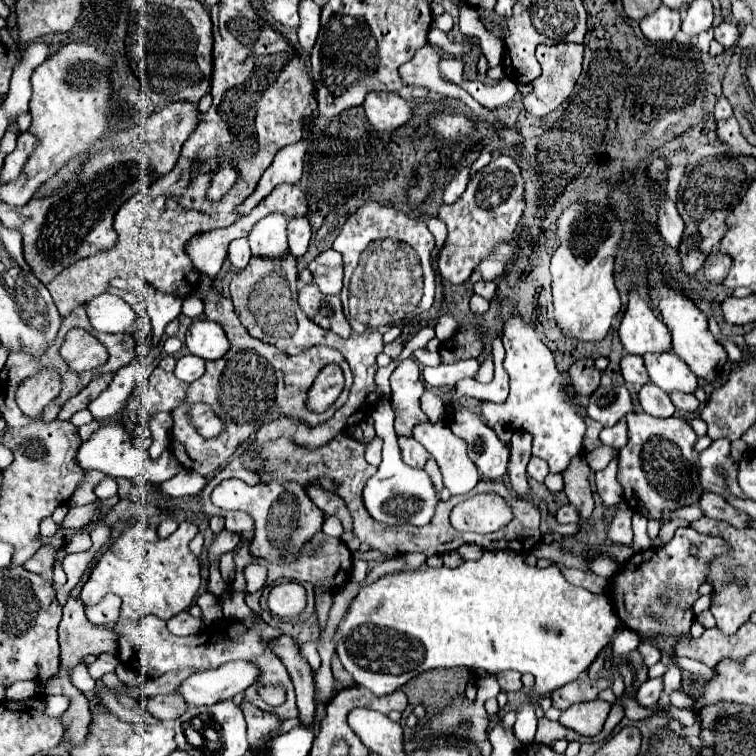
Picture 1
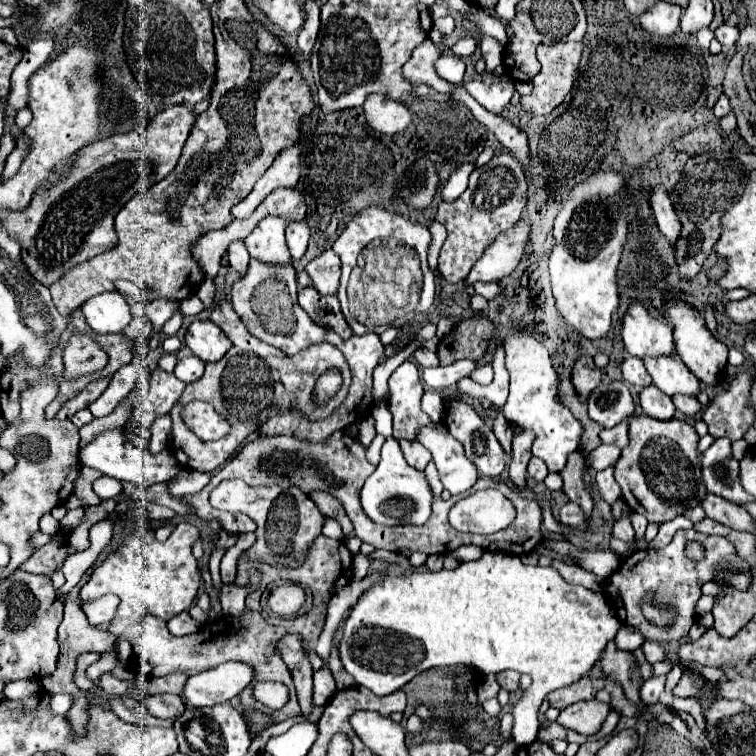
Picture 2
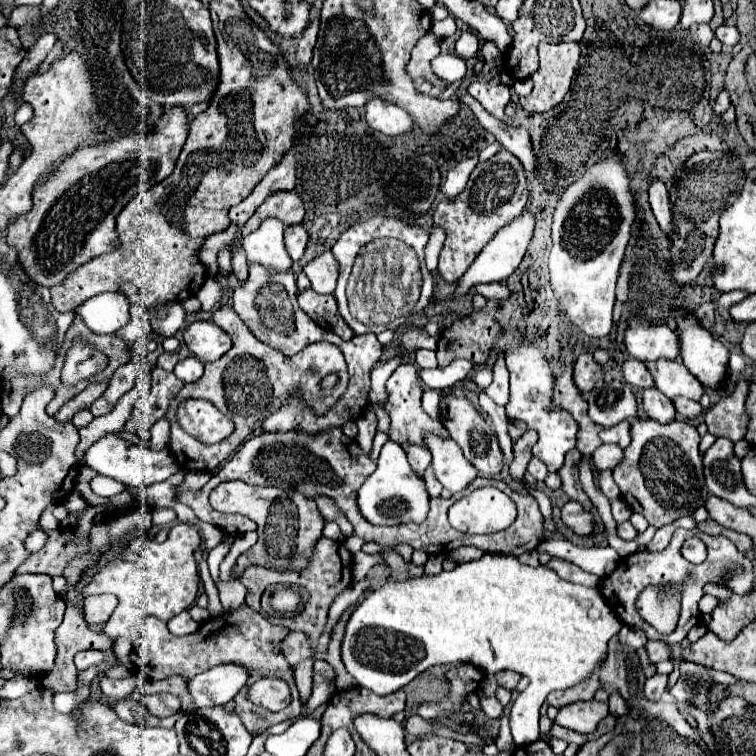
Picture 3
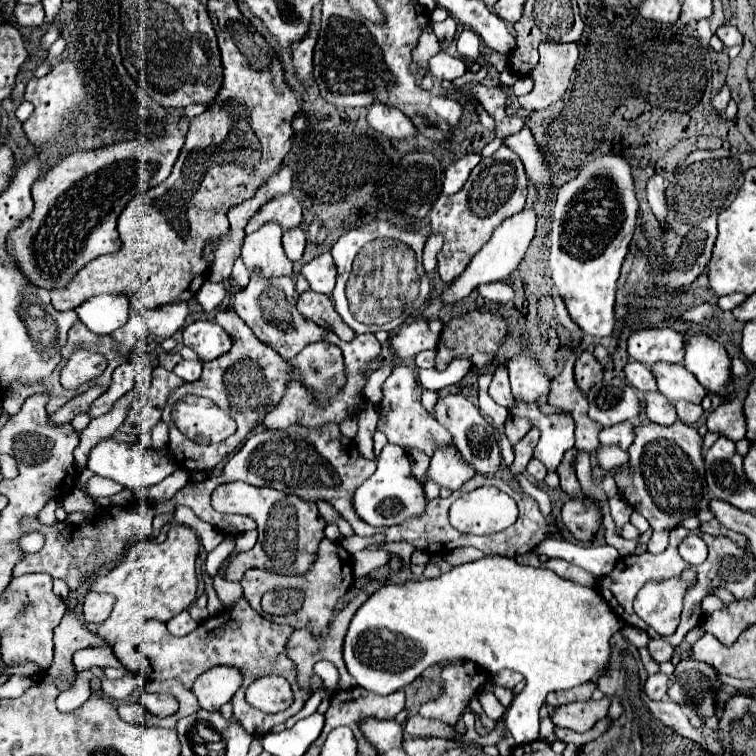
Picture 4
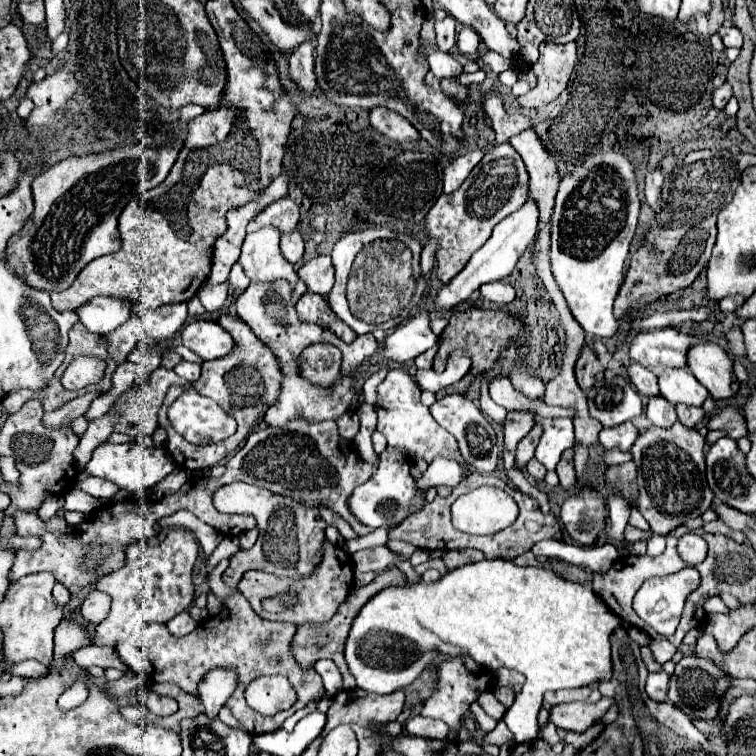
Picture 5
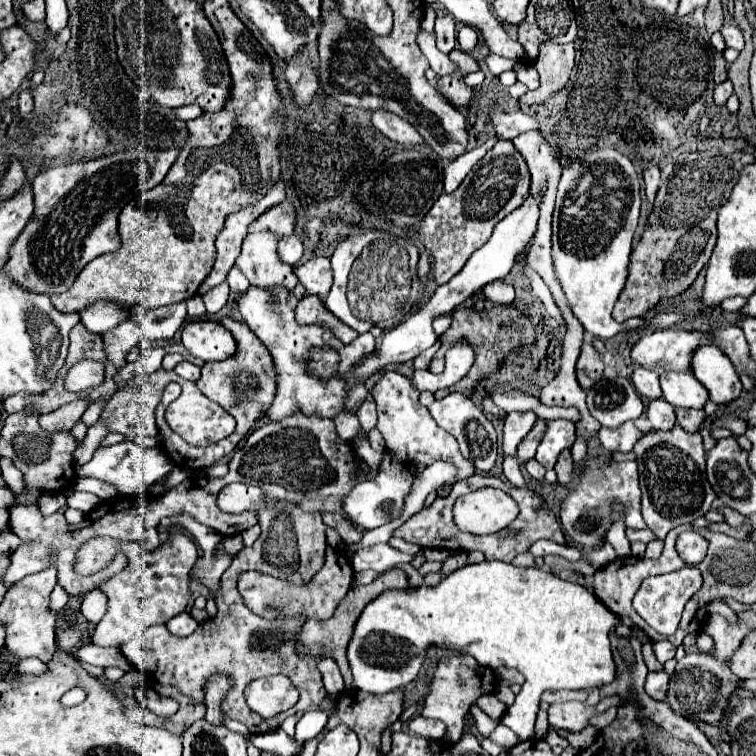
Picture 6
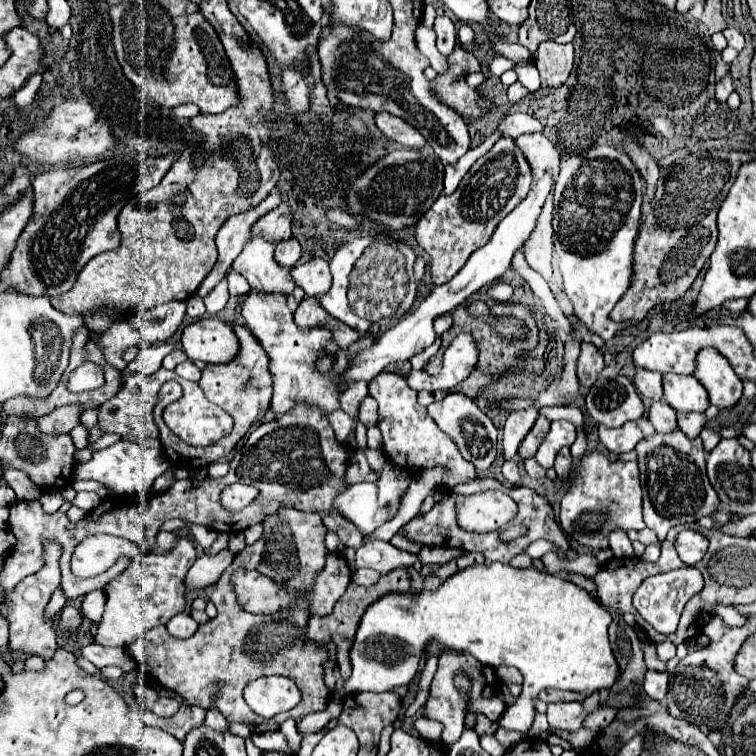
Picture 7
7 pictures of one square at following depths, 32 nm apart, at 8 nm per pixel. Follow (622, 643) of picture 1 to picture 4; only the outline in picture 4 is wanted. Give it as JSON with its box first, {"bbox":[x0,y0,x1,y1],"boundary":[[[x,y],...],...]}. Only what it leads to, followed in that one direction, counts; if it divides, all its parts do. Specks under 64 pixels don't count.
{"bbox":[621,627,650,648],"boundary":[[[623,627],[621,633],[630,643],[635,645],[637,648],[646,647],[650,641],[649,636],[644,630],[636,627]]]}

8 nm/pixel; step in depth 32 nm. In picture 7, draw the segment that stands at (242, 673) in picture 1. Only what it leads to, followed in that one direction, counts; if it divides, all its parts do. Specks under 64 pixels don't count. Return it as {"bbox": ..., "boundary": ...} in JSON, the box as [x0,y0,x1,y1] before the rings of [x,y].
{"bbox":[206,708,228,730],"boundary":[[[210,708],[210,710],[208,710],[208,714],[206,714],[206,724],[208,724],[210,728],[214,728],[214,730],[226,730],[226,728],[228,728],[226,718],[224,718],[220,712],[216,712],[216,708]]]}

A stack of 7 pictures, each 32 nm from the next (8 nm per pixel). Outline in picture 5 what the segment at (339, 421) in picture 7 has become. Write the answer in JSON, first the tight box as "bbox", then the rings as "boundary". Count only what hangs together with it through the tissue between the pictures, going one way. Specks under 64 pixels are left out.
{"bbox":[336,414,358,440],"boundary":[[[344,414],[340,420],[336,420],[336,424],[338,424],[340,436],[344,436],[346,440],[352,440],[358,432],[358,416],[356,414]]]}

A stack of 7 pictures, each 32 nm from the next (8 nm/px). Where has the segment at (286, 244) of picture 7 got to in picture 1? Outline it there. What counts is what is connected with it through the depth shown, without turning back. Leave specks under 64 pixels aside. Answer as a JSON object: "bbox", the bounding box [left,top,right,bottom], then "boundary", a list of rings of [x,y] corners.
{"bbox":[288,216,312,258],"boundary":[[[294,216],[288,222],[288,246],[296,258],[304,256],[304,252],[308,250],[310,236],[312,236],[312,232],[310,232],[308,216]]]}

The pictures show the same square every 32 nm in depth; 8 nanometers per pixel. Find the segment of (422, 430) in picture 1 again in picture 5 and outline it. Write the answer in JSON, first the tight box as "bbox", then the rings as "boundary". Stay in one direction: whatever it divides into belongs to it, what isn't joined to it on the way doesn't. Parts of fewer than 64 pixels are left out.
{"bbox":[416,456,472,504],"boundary":[[[436,456],[436,460],[432,460],[428,470],[422,474],[422,478],[416,480],[418,490],[422,492],[416,498],[416,504],[420,504],[424,500],[424,492],[426,492],[428,486],[450,486],[450,488],[456,488],[464,478],[468,478],[468,474],[472,474],[472,472],[462,468],[462,464],[456,464],[456,460],[446,458],[446,456]]]}

